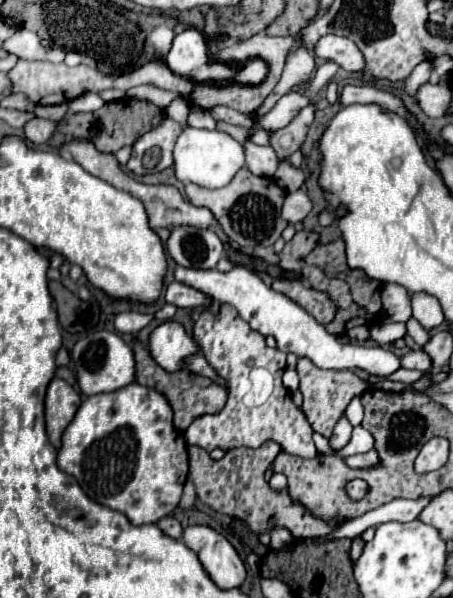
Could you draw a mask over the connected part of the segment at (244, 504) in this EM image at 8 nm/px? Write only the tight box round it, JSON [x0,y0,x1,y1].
[189,442,337,538]

